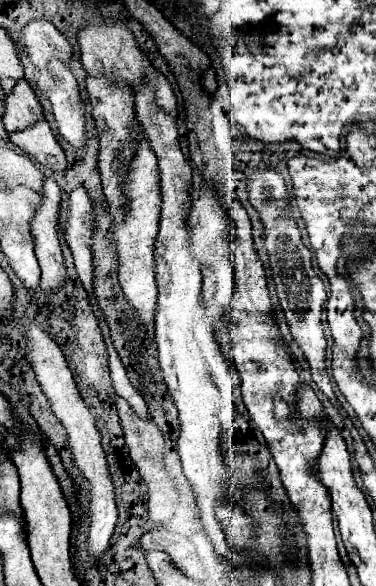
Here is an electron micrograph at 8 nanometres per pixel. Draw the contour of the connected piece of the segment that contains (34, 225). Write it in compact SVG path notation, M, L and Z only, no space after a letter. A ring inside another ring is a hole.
M52 178L44 180L42 202L34 212L30 222L30 232L34 238L34 254L40 262L42 290L54 290L66 280L66 268L62 260L60 240L58 240L58 208L60 208L60 188Z

